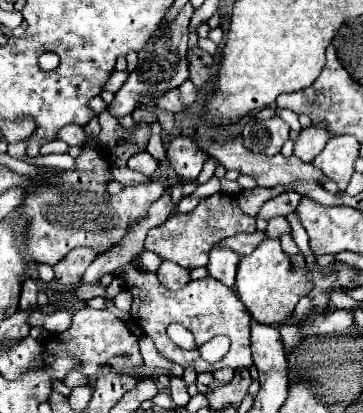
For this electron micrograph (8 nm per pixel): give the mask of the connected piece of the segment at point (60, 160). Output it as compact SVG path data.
M68 153L64 155L38 155L38 157L28 157L26 159L28 163L32 165L44 165L44 167L54 167L54 169L60 169L60 171L72 171L76 167L76 161L74 157L70 157Z

